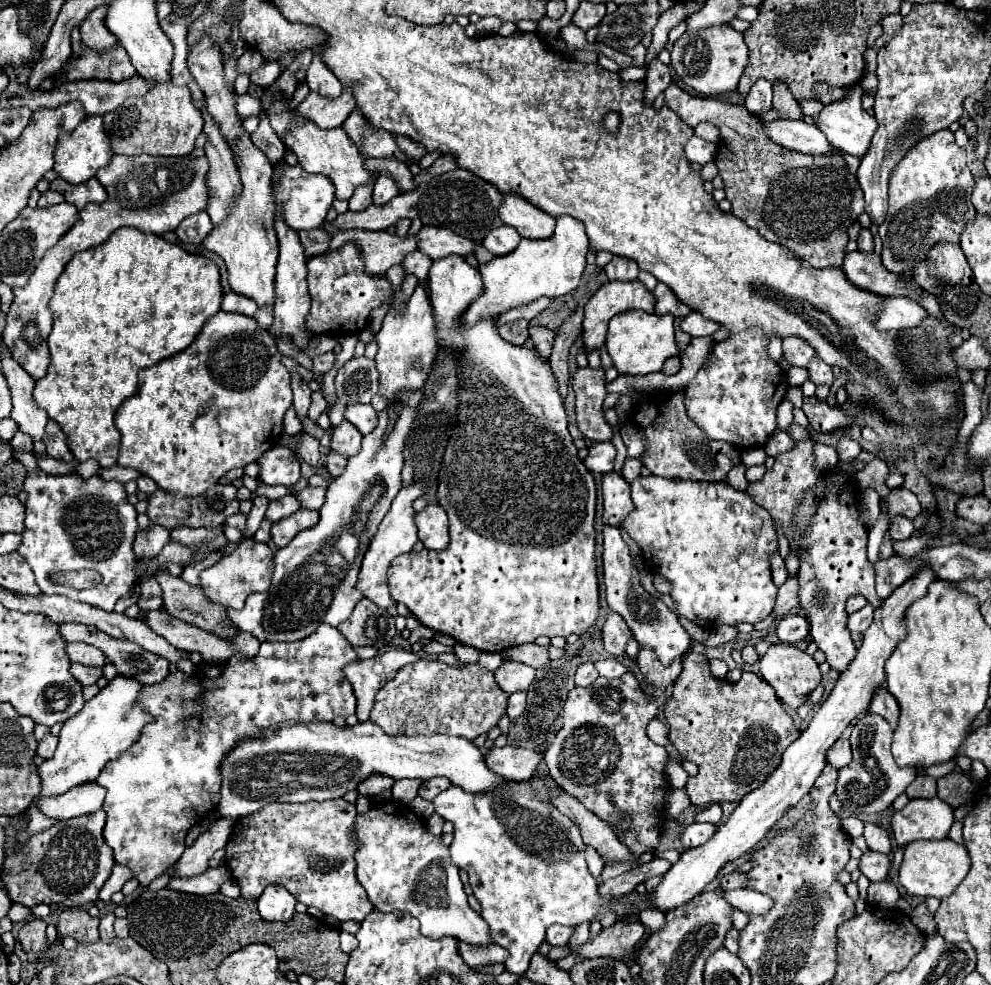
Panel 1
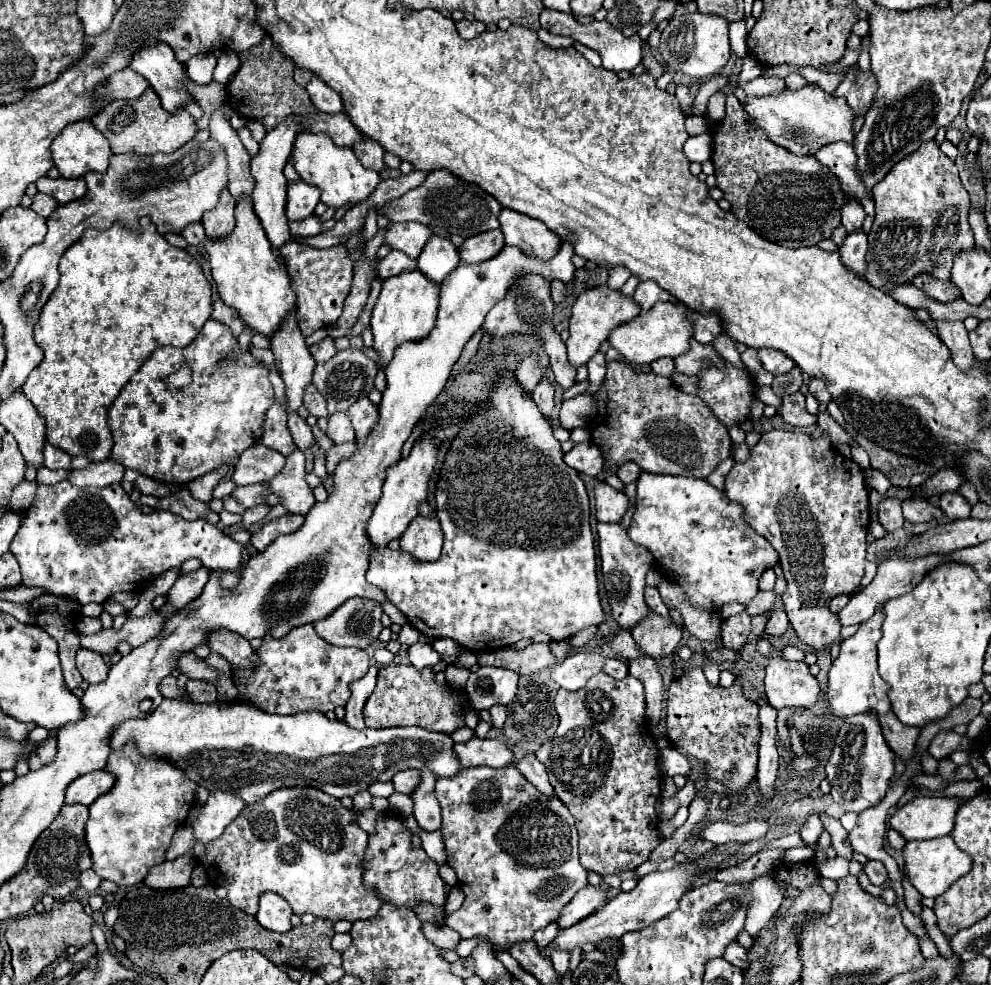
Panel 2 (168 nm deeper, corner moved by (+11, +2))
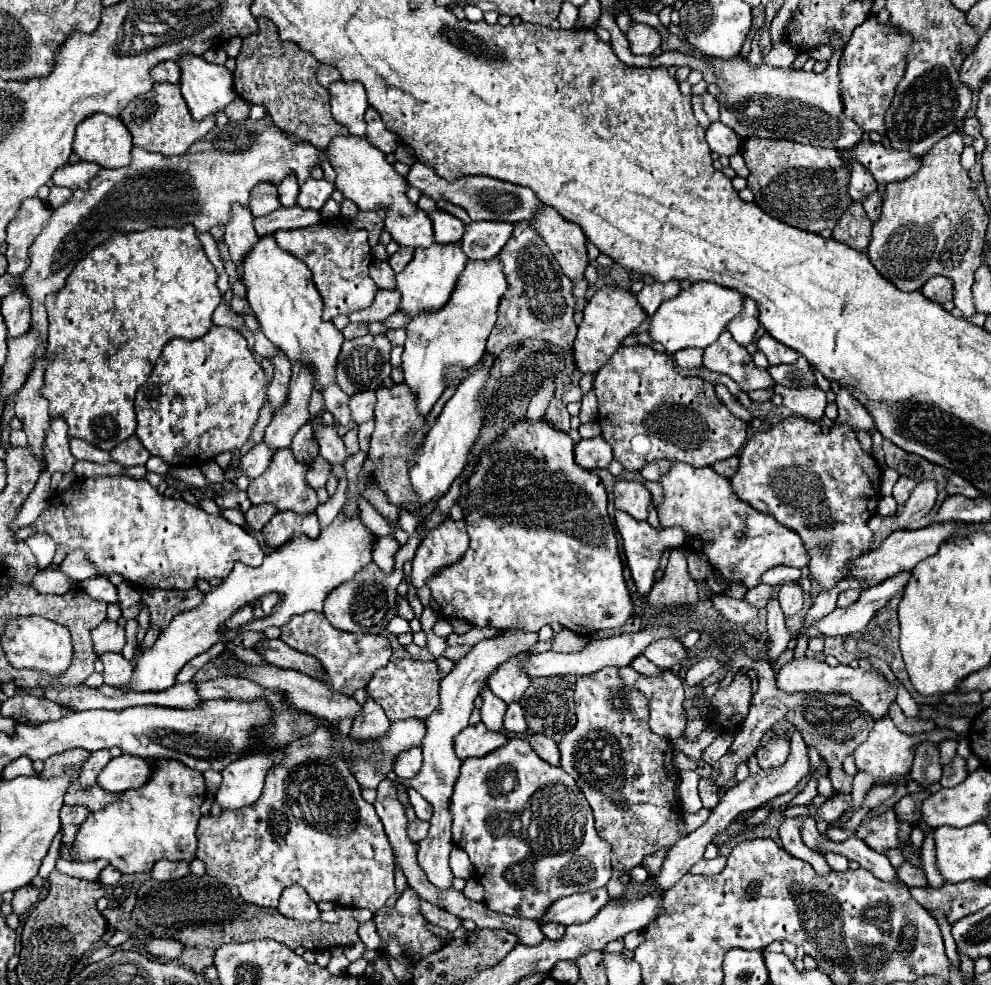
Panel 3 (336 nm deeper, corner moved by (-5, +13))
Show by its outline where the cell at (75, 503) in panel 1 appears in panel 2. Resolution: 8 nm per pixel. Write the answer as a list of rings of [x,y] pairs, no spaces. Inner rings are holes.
[[[68,480],[56,486],[38,486],[32,506],[22,512],[20,528],[10,544],[10,552],[20,564],[24,586],[40,586],[50,594],[68,596],[80,604],[104,602],[116,592],[142,592],[156,580],[156,576],[170,568],[180,568],[190,558],[198,558],[210,572],[218,568],[236,570],[244,560],[244,544],[232,540],[204,520],[190,522],[168,510],[142,514],[122,490],[120,482],[106,488],[78,488]]]

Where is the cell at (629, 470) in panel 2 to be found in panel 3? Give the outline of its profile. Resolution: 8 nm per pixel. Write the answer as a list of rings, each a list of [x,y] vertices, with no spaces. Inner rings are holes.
[[[652,461],[652,463],[646,463],[642,469],[640,469],[640,475],[646,479],[646,481],[658,481],[668,469],[670,469],[672,461]]]

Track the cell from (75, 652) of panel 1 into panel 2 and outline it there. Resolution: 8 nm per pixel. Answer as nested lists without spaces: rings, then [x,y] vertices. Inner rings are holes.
[[[80,648],[80,652],[76,654],[76,668],[88,684],[104,682],[106,674],[108,674],[108,664],[104,662],[104,658],[98,656],[96,652],[90,652],[84,648]]]

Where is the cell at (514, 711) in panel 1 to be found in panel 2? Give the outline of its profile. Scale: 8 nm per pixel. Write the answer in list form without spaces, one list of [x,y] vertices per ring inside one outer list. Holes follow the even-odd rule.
[[[496,704],[496,706],[490,708],[490,716],[492,716],[492,728],[500,730],[502,724],[504,724],[504,720],[506,720],[506,708],[500,706],[500,704]]]

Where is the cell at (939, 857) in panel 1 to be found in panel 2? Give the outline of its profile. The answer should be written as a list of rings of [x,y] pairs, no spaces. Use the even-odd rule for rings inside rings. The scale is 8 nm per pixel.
[[[952,836],[906,842],[906,846],[904,846],[904,862],[906,862],[906,872],[910,876],[912,886],[922,896],[930,896],[930,898],[936,898],[940,894],[944,894],[944,890],[948,890],[958,878],[968,874],[970,868],[972,868],[972,858],[968,854],[964,854],[956,846]]]

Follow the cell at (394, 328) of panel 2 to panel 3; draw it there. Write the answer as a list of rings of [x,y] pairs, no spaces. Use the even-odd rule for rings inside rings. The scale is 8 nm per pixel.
[[[434,243],[428,249],[416,249],[414,259],[406,265],[402,273],[396,275],[396,289],[402,295],[398,309],[404,311],[410,319],[422,313],[432,313],[436,309],[442,309],[448,303],[460,273],[464,271],[466,261],[468,257],[464,257],[460,243],[456,245],[436,245]]]

